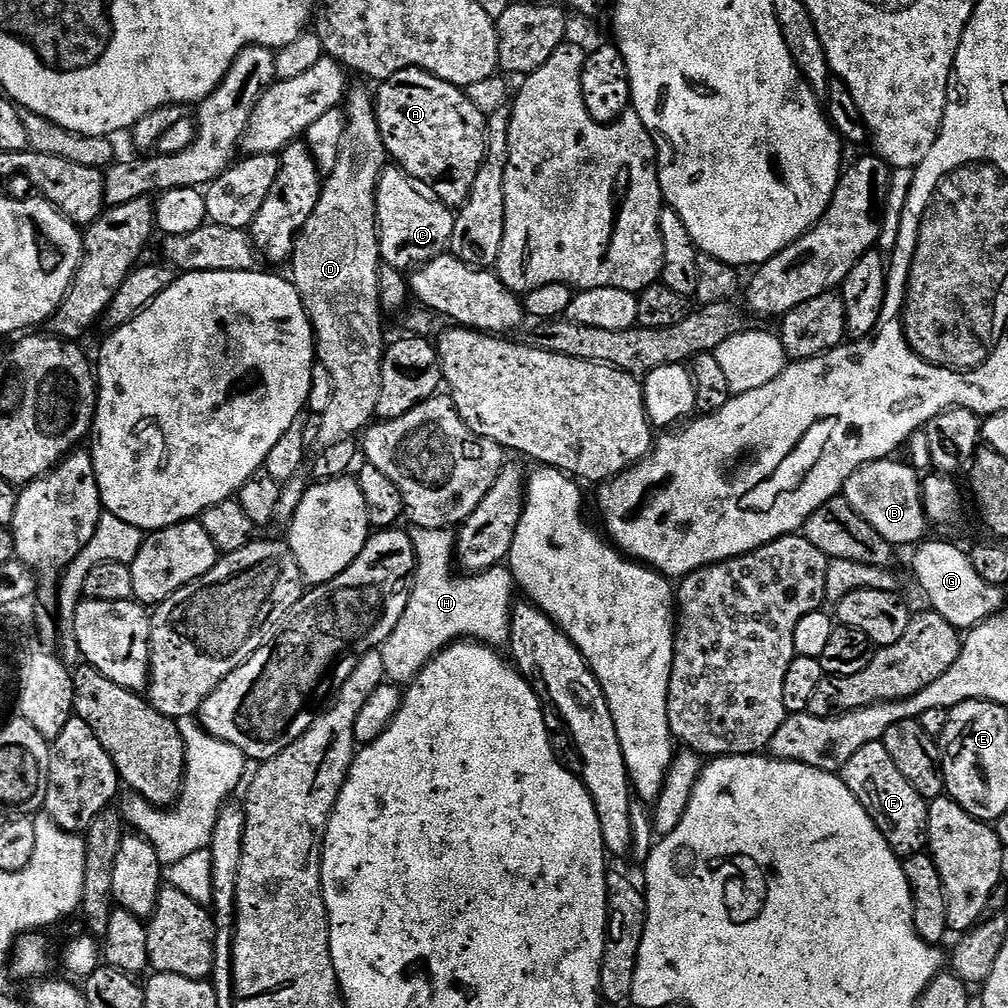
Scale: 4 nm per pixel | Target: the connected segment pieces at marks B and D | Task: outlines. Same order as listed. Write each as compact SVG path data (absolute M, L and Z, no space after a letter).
M896 459L875 460L864 463L844 484L843 497L858 515L870 523L874 530L894 548L921 543L930 528L924 509L923 485L919 471L905 461Z
M353 87L346 96L346 119L348 125L344 131L344 142L340 147L338 154L338 162L334 166L334 170L327 173L326 179L323 181L320 190L320 201L314 206L314 214L310 214L310 218L306 222L304 231L296 238L296 245L292 248L290 257L290 265L292 264L292 273L290 279L296 285L298 294L304 303L304 309L308 311L308 317L312 323L312 330L316 334L316 359L328 371L332 379L332 401L330 406L326 406L326 410L319 417L320 429L316 432L317 449L325 448L326 446L334 446L334 442L342 442L343 440L351 440L357 434L363 433L365 429L373 423L376 416L376 407L378 406L378 394L380 393L380 371L382 370L382 362L384 361L384 349L386 347L386 339L384 340L384 332L380 329L380 316L382 317L382 309L380 307L380 287L378 286L378 278L382 261L380 258L380 239L376 233L376 187L380 181L380 175L384 172L386 165L389 163L390 157L388 151L384 149L384 139L380 133L380 127L376 121L376 105L374 103L373 93L367 92L364 88Z

